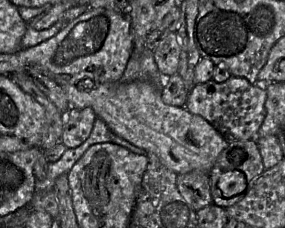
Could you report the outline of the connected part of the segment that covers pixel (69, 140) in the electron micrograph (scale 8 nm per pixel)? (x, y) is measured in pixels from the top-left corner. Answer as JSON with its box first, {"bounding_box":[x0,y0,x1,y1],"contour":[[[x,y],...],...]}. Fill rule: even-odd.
{"bounding_box":[61,107,97,148],"contour":[[[91,107],[71,108],[64,115],[64,128],[61,142],[67,148],[76,148],[83,144],[93,129],[97,116]]]}

